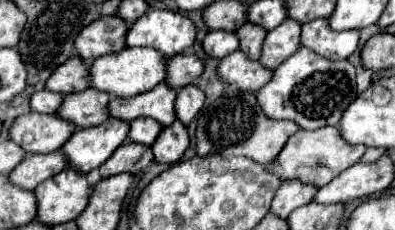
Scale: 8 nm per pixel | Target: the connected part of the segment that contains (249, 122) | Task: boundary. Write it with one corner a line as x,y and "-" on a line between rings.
227,90
221,98
217,98
215,104
209,108
203,108
197,116
197,128
195,128
195,142
197,142
197,156
209,156
219,154
225,158
231,156
245,156
259,164
269,164
273,158
281,152
287,138
295,134
299,128
295,122
269,122
265,114
261,114
261,108
257,108
255,94
249,92
237,92
233,94

